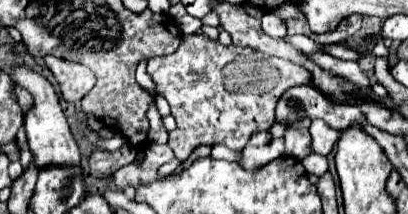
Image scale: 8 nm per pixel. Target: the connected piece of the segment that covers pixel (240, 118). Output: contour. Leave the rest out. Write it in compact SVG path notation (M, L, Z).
M192 33L182 35L180 47L162 57L152 57L148 61L148 73L156 81L158 93L166 97L166 101L172 107L172 115L176 119L176 131L170 133L168 145L174 151L178 161L186 161L186 157L198 147L198 145L216 145L222 143L230 147L232 151L244 149L248 137L252 133L270 129L274 123L274 107L280 99L280 95L294 87L294 85L306 85L310 83L310 73L302 69L302 65L294 65L280 57L262 57L254 49L236 49L234 45L220 45L218 41L210 41L204 33Z

